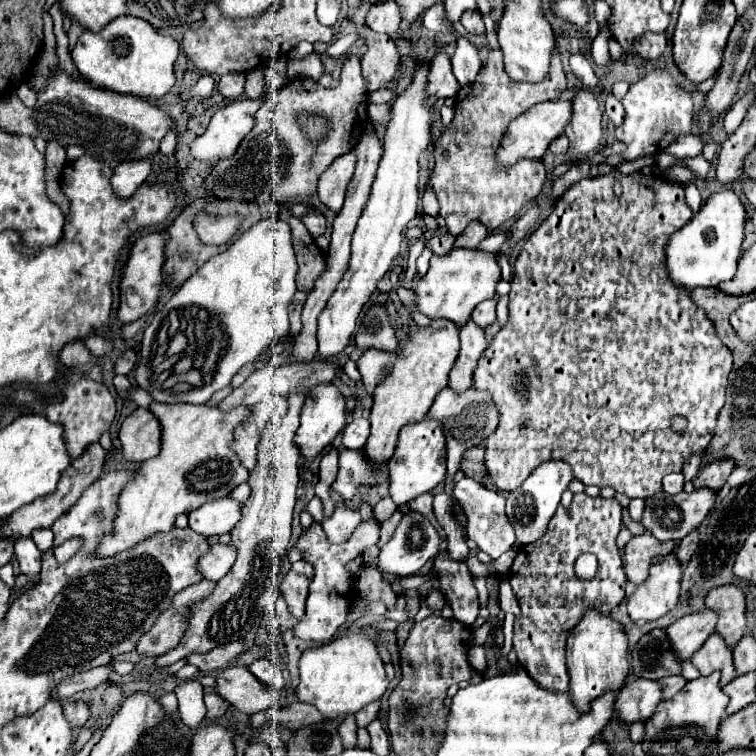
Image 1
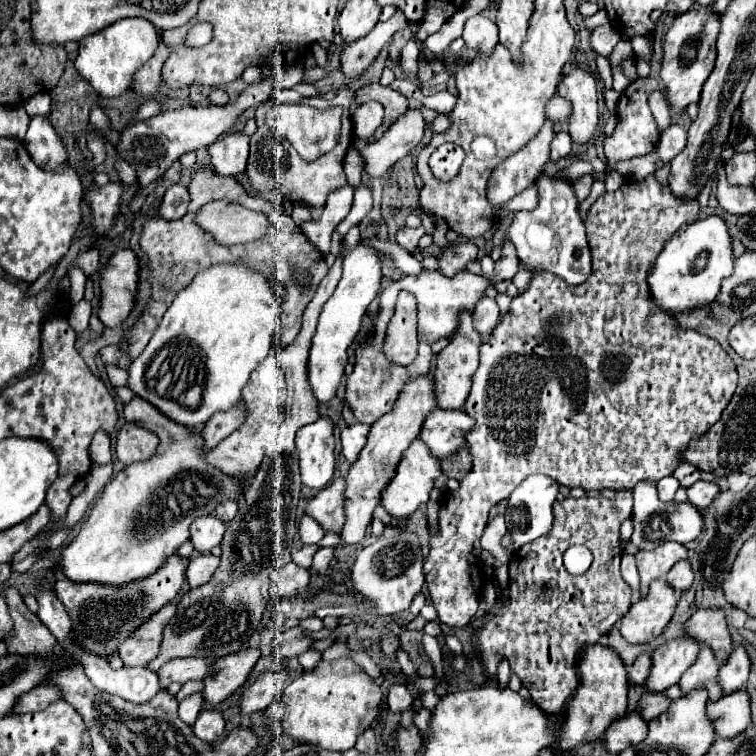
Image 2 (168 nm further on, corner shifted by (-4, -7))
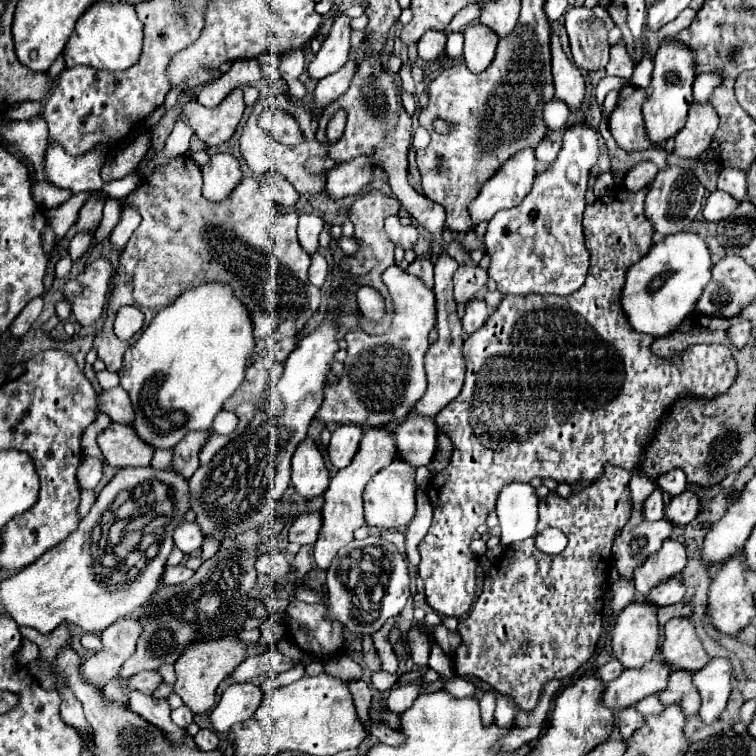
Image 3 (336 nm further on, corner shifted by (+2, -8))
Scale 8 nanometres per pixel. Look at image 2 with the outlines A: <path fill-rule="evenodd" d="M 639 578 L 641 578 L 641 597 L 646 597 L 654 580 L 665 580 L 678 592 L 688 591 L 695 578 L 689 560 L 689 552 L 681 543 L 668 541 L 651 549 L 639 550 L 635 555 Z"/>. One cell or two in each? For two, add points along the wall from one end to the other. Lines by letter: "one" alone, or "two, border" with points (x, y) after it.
A: two, border (688, 559), (683, 558), (680, 560), (665, 575), (664, 579)

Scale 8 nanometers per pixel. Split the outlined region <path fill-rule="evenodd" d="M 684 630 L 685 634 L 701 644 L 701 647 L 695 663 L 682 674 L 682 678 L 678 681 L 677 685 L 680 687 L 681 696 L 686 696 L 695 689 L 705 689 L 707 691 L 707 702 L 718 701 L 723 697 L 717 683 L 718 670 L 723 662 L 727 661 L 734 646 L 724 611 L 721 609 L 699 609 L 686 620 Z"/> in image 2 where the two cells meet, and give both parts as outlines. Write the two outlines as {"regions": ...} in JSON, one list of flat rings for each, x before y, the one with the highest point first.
{"regions":[[[699,609,686,620,684,630,698,644,709,645,720,663,727,661,732,653,734,643,721,609]],[[701,644,700,651,695,663,682,674,678,681,681,696,686,696,695,689,705,689,707,691,707,702,718,701,722,696,722,691,717,683,717,675,720,663,714,658,714,652,709,645]]]}

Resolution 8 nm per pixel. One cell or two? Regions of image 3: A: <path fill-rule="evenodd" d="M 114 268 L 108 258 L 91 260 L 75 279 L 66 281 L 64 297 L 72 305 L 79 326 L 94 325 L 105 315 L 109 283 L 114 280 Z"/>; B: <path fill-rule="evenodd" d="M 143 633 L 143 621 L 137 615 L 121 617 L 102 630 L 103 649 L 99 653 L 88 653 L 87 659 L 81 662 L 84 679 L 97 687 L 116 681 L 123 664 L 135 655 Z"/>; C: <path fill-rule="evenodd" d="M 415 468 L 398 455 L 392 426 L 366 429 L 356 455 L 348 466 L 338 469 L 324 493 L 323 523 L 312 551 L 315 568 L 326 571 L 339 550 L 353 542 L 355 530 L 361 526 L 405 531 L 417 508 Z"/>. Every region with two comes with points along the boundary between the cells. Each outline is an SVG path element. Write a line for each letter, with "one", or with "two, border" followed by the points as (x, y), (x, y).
A: one
B: one
C: two, border (397, 454), (390, 463), (380, 469), (369, 480), (364, 488), (362, 504), (366, 524)

